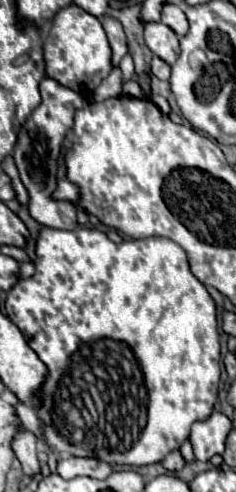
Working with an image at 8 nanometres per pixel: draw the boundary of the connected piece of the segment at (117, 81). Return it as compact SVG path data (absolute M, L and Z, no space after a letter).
M115 65L111 69L111 73L95 89L95 93L93 93L95 95L95 101L103 101L103 99L109 99L109 97L121 95L121 87L123 87L123 75L121 75L119 65Z

